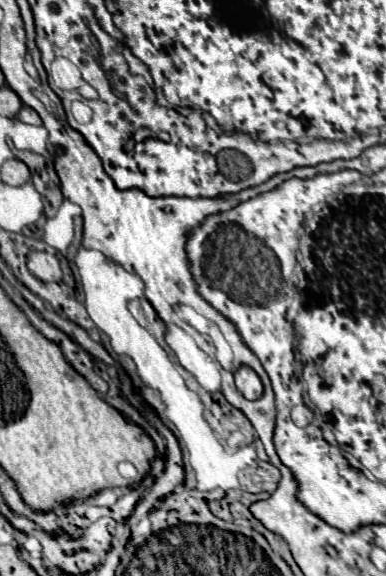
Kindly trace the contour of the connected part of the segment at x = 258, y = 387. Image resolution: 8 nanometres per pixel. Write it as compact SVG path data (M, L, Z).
M239 367L235 371L235 385L247 399L259 399L263 395L263 383L251 367Z

